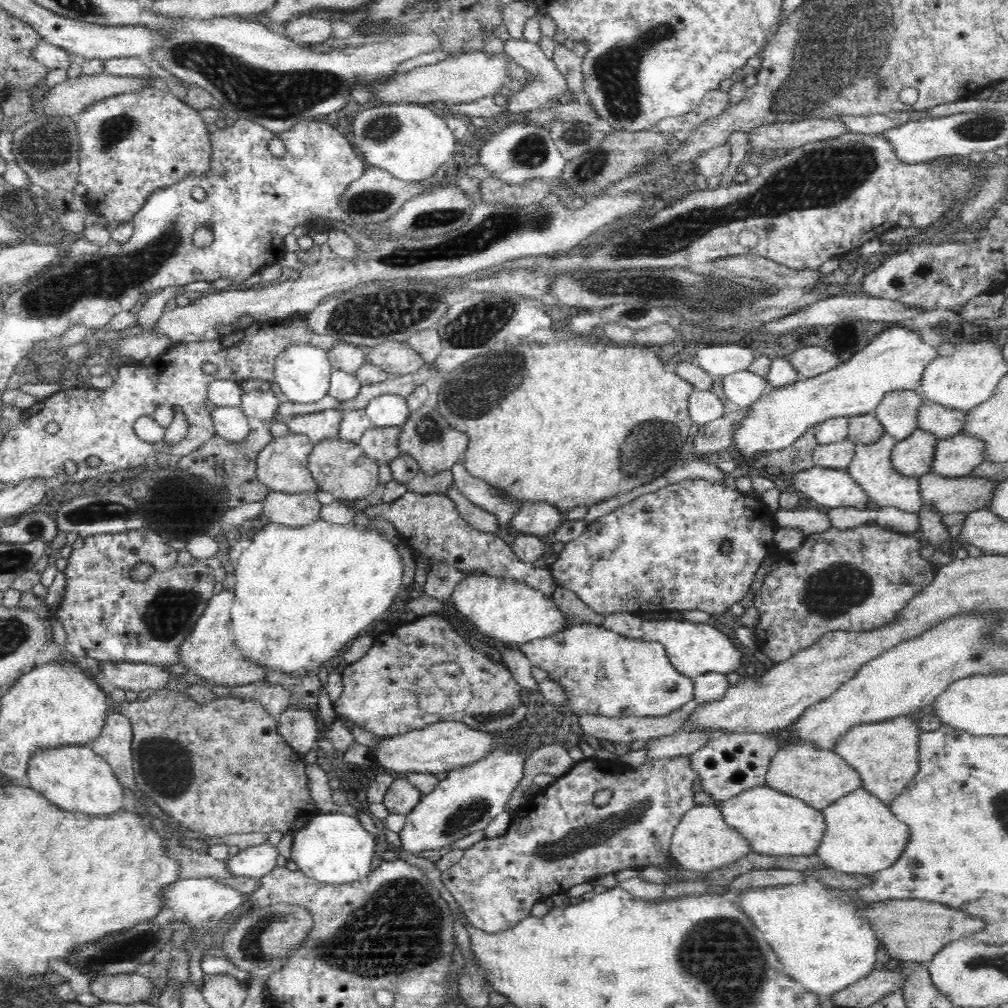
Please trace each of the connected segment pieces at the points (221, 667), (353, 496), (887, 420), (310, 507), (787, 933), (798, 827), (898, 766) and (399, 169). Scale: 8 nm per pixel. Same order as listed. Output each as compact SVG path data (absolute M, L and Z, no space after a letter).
M224 588L208 603L203 617L196 623L186 644L183 645L183 660L181 663L188 671L214 682L216 685L235 686L250 684L272 675L267 663L258 662L244 653L243 647L235 639L235 629L232 620L232 607L235 604L235 592Z
M339 436L323 437L313 446L307 459L308 472L314 477L318 491L328 492L328 494L332 494L334 499L347 503L359 502L380 492L379 464L380 462L376 459L368 457L357 443L342 439Z
M919 389L890 390L874 412L886 433L904 440L920 430L920 411L928 400Z
M270 491L264 498L262 513L270 522L286 526L304 526L316 522L320 519L320 508L322 508L316 493Z
M810 879L807 885L752 887L727 896L738 910L742 910L741 915L746 916L760 934L764 934L766 944L770 944L772 952L782 964L782 974L804 986L810 994L817 997L835 995L862 980L874 969L878 952L875 933L868 922L859 918L855 910L846 905L840 891L830 894L818 880Z
M766 784L726 795L725 798L716 799L715 804L720 809L724 824L740 834L748 843L748 848L758 854L815 854L816 844L824 832L824 821L821 820L819 810Z
M908 716L852 726L832 744L834 754L842 757L860 777L860 788L889 806L901 790L918 774L917 721Z
M392 102L367 106L354 119L352 144L372 167L387 170L405 181L438 177L456 150L456 139L445 120L420 103Z

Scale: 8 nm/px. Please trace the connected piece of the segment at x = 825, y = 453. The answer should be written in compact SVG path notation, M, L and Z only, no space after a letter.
M848 438L833 444L819 445L813 453L814 465L829 469L847 469L854 462L856 446Z

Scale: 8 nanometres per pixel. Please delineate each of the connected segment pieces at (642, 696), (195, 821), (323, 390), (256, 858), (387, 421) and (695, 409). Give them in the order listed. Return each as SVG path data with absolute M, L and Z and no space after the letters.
M572 625L563 633L548 638L534 638L516 646L529 658L535 669L544 669L549 679L565 689L571 699L570 710L576 715L632 715L637 717L668 716L692 699L692 678L682 674L672 663L665 646L652 640L628 638L596 625Z
M155 689L148 700L123 703L114 712L126 714L134 729L134 782L144 796L189 829L207 836L248 832L295 833L318 811L310 797L305 764L279 733L279 719L268 708L241 694L200 703L186 692Z
M299 342L294 346L289 346L275 358L272 376L276 384L280 386L283 398L310 402L310 400L316 400L328 392L333 369L327 351Z
M269 839L262 844L247 847L229 858L228 868L235 876L260 879L278 867L280 850L278 843Z
M397 394L377 396L365 409L376 427L402 425L407 420L406 399Z
M695 389L689 398L689 412L692 423L695 422L700 426L718 418L724 418L726 416L726 406L712 389Z

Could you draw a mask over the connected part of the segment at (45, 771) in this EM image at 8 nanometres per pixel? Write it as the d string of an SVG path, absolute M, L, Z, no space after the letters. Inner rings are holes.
M90 744L36 746L26 762L26 778L30 787L62 809L92 815L108 815L127 805L123 787L114 777L110 765Z

